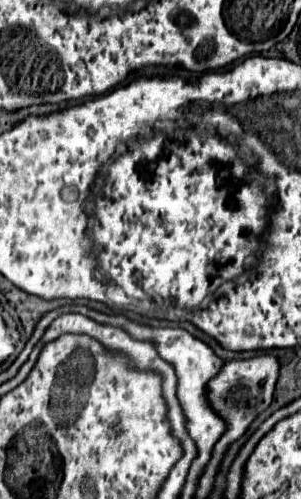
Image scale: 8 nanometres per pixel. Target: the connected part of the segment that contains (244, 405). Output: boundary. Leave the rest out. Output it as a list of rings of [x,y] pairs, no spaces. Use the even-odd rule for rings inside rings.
[[[265,353],[265,355],[257,355],[257,357],[251,357],[251,359],[235,359],[235,361],[229,361],[221,373],[209,381],[209,401],[213,405],[213,409],[225,417],[227,421],[227,431],[225,435],[219,439],[215,451],[213,451],[213,459],[217,465],[213,471],[219,471],[221,463],[223,463],[223,457],[227,453],[227,447],[237,441],[247,429],[249,425],[253,423],[253,419],[265,411],[271,401],[273,401],[273,391],[275,391],[275,385],[277,385],[277,379],[279,379],[279,371],[281,371],[281,361],[277,361],[277,355],[273,353]]]

